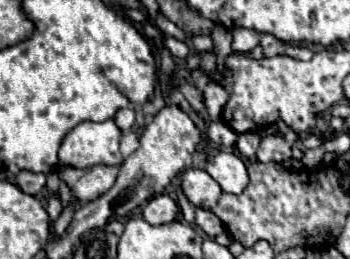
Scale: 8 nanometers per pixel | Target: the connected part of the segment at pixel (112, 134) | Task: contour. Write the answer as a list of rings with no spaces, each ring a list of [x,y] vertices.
[[[114,120],[82,122],[72,128],[60,146],[60,164],[72,168],[88,168],[98,164],[120,164],[120,128]]]

